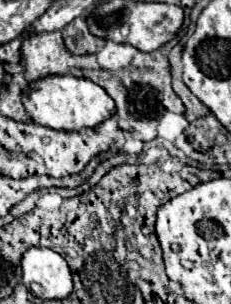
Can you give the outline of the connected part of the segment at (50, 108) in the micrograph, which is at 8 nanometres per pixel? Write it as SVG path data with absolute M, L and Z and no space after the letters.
M47 76L45 80L29 84L23 94L23 104L33 122L61 132L95 128L115 114L115 102L99 84L75 76Z

